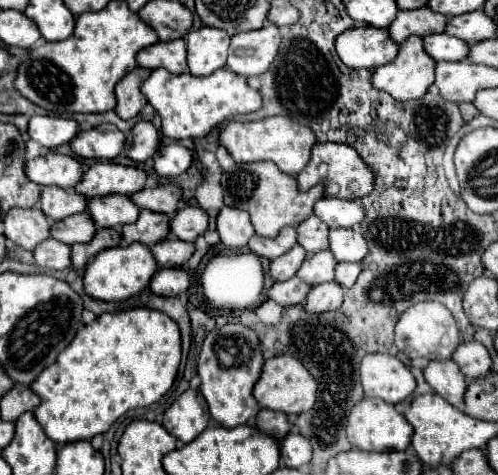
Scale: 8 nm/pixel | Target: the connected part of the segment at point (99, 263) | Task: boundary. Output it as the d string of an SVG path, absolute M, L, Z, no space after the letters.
M130 243L130 245L118 245L104 249L94 257L92 263L88 263L84 271L84 289L90 297L100 301L126 301L140 291L144 291L154 273L158 271L158 261L154 259L152 251L142 243Z

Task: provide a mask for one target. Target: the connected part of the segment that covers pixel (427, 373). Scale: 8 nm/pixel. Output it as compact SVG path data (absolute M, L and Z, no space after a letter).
M452 359L448 361L430 361L424 369L424 377L430 383L430 387L444 397L450 405L462 409L464 407L464 393L466 393L466 379L462 377L462 371L458 365L454 365Z

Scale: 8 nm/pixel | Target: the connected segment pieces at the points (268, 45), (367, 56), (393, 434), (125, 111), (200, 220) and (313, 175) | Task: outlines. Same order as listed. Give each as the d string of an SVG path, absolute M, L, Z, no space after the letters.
M268 23L256 31L244 31L232 37L226 67L238 75L262 75L272 65L282 43L280 27Z
M354 27L336 39L336 53L352 69L376 69L394 61L400 45L390 41L388 29Z
M364 397L350 411L348 423L346 423L346 433L348 433L348 441L352 443L354 449L362 449L362 451L392 451L392 449L404 451L404 449L408 449L408 445L412 441L414 429L406 421L406 417L394 409L392 403L386 403L382 399Z
M136 67L134 71L130 71L124 81L120 81L116 85L116 99L118 99L118 105L116 105L116 113L122 117L122 119L132 119L136 117L142 107L148 103L146 97L142 97L142 83L144 79L152 73L152 69L142 69L142 67Z
M184 205L170 221L170 231L176 237L198 237L208 229L208 213L202 207Z
M318 143L312 149L308 165L298 175L298 187L302 191L308 191L316 183L324 185L326 197L337 197L341 199L357 199L368 195L374 189L374 171L362 161L358 151L346 143Z

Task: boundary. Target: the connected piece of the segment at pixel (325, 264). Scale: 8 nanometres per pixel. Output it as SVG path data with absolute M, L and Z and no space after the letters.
M330 249L318 251L304 261L304 265L298 271L298 277L304 279L308 285L320 285L326 281L334 281L334 265L336 261Z

